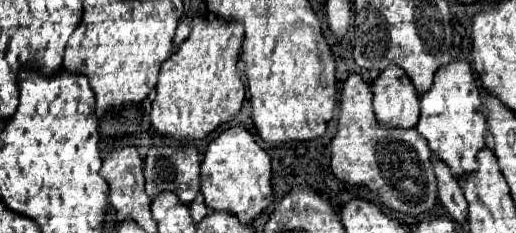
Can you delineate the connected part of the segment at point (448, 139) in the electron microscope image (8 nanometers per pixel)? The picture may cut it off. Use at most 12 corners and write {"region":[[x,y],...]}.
{"region":[[453,59],[421,95],[417,131],[455,177],[477,171],[485,113]]}

